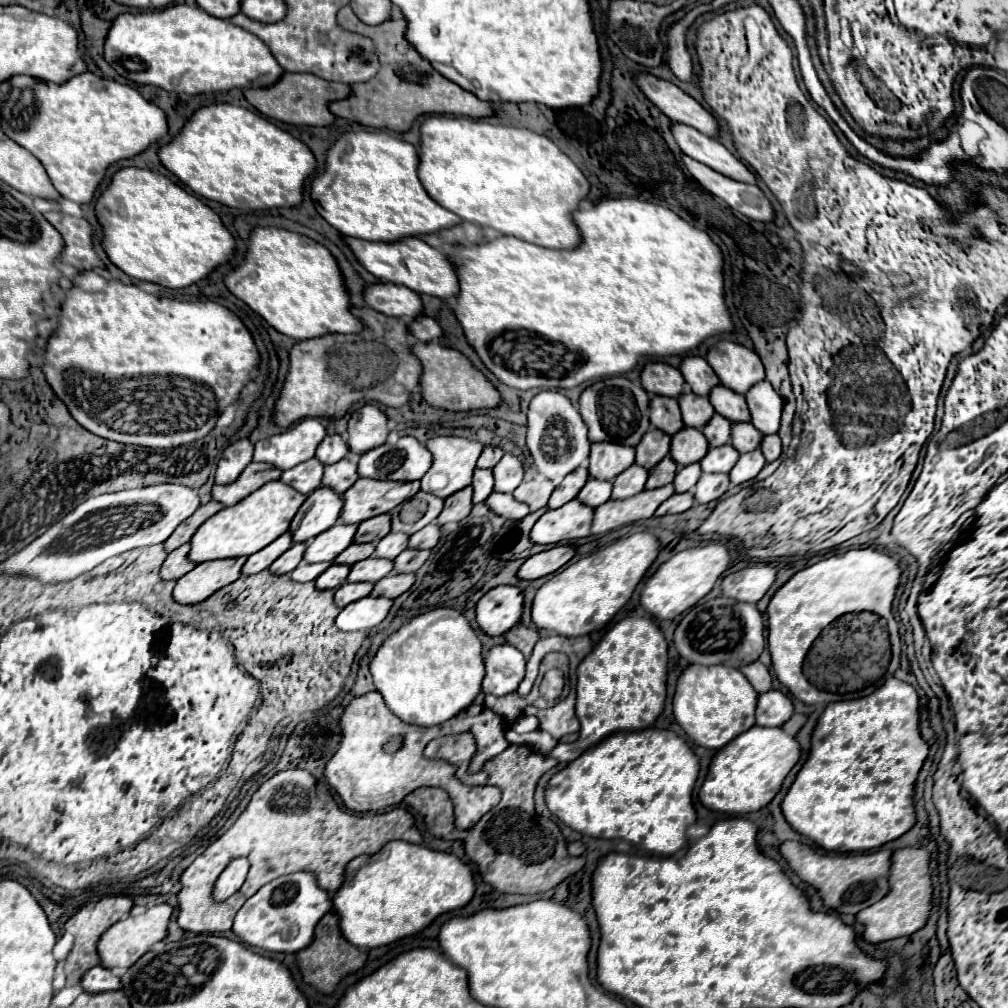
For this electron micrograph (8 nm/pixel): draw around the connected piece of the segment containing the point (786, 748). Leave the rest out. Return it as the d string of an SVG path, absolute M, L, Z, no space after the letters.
M754 725L714 755L698 797L710 811L728 815L746 815L758 811L766 807L780 791L784 777L796 765L798 757L800 745L794 737L784 733L780 727L772 729Z

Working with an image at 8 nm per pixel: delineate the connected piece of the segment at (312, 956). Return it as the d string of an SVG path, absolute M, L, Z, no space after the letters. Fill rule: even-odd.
M328 911L316 925L316 933L314 933L314 941L302 949L296 957L298 957L298 965L300 971L304 975L304 981L314 985L318 991L332 995L334 989L338 987L338 983L350 975L356 973L358 969L362 969L366 965L366 953L364 949L358 949L354 945L350 945L342 935L340 935L340 917L336 911Z

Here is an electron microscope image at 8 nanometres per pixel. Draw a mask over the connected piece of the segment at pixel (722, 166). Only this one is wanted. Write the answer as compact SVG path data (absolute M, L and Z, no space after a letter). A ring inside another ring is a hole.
M682 123L672 125L672 135L676 137L680 149L688 157L716 169L722 175L728 175L730 179L736 179L742 183L756 183L754 173L716 139L710 139L710 137L702 135L700 131L696 131L688 125L682 125Z

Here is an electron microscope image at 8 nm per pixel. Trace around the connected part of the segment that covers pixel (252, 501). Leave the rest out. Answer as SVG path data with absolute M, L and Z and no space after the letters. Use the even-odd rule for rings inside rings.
M272 481L268 485L262 485L256 493L248 495L244 501L236 503L234 507L224 507L216 515L212 515L208 521L202 523L202 527L194 533L190 539L190 553L188 559L192 563L204 563L214 559L234 559L234 557L250 557L252 553L264 549L270 541L278 539L282 533L288 531L288 525L300 505L304 503L304 495L294 491L290 485L282 481Z

